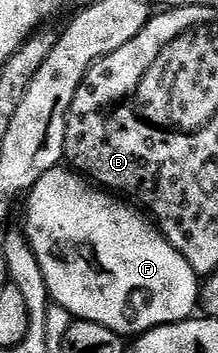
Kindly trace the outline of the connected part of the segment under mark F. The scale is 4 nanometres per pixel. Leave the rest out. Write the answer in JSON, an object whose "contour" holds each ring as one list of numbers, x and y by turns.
{"contour":[[66,167,48,171,48,175,34,184,25,201,26,242,40,263,40,271,44,271,50,301,64,307,71,318,100,323,123,335,141,335,149,329,195,316,200,305,199,274,194,273,188,259,168,243,153,220,143,216,133,204,95,187]]}

